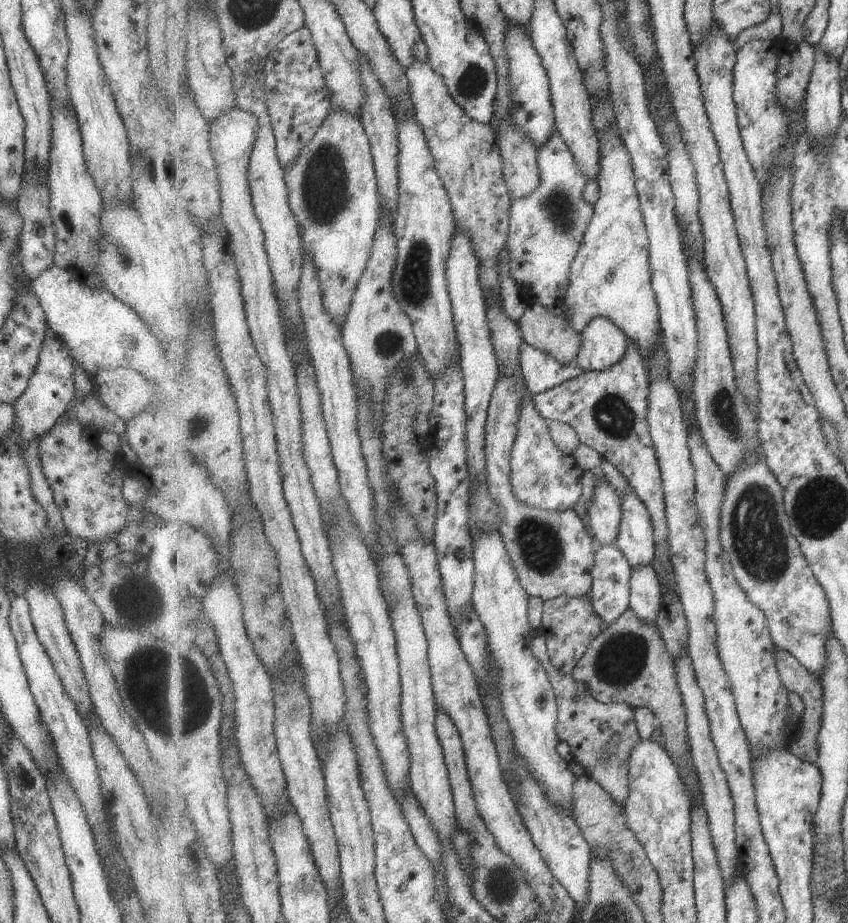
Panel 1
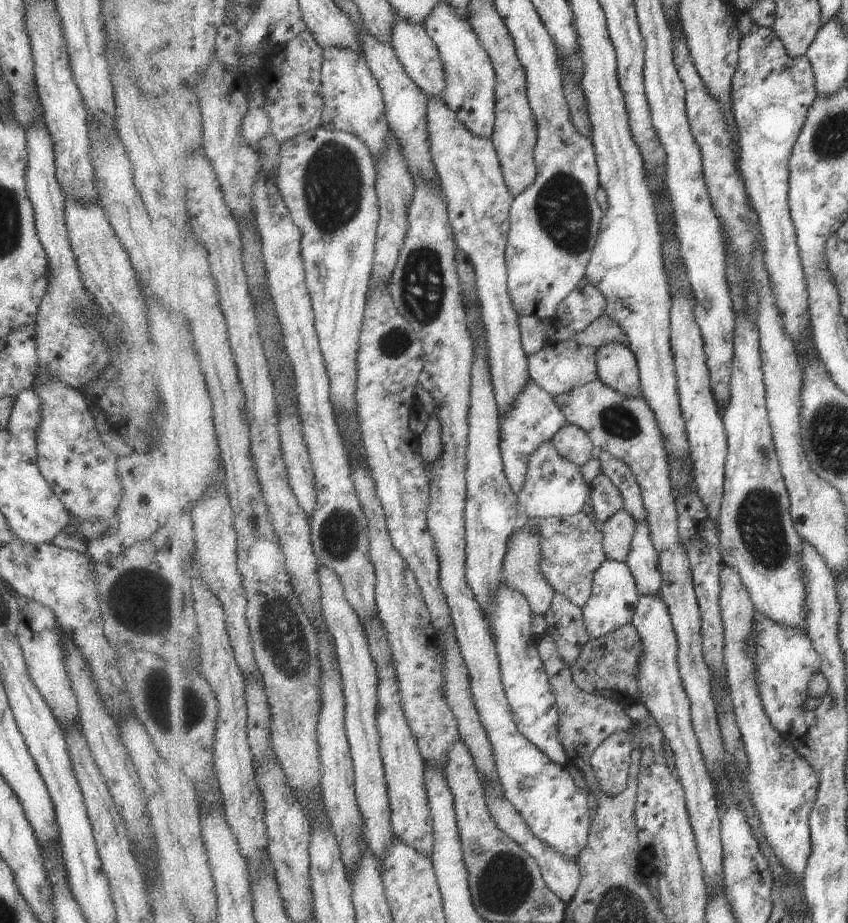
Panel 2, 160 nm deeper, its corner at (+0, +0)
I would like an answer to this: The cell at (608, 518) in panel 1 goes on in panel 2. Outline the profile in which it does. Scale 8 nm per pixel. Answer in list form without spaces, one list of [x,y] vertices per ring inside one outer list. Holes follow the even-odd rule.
[[[623,508],[601,524],[604,536],[603,548],[608,559],[627,563],[635,534],[635,524],[634,517]]]

